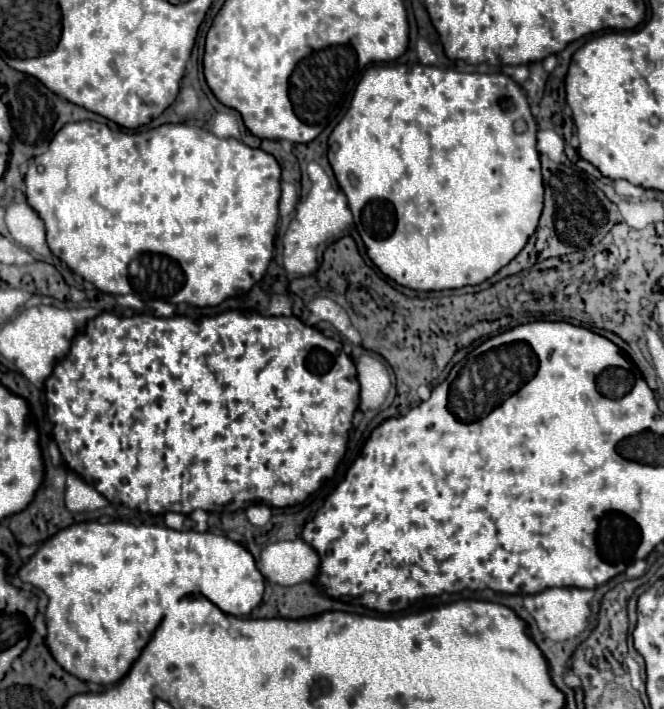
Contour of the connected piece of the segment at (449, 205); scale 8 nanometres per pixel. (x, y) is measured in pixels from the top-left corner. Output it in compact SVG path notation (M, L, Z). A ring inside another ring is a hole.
M372 66L364 72L356 86L354 98L342 122L332 130L328 138L328 160L334 176L348 198L348 206L354 216L354 226L366 246L366 256L378 266L378 270L400 286L432 292L432 290L454 290L464 286L476 286L492 278L504 268L516 254L526 246L528 238L536 232L538 218L542 212L542 172L538 174L538 150L536 150L536 122L532 118L526 94L506 74L476 74L458 72L438 66ZM442 182L450 182L450 192L442 192Z

